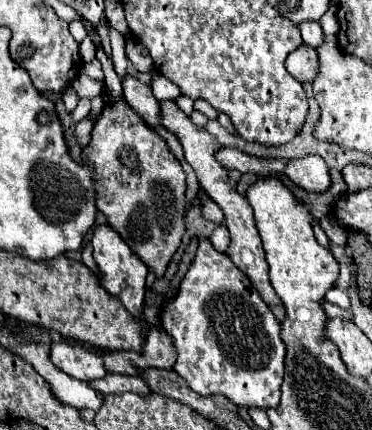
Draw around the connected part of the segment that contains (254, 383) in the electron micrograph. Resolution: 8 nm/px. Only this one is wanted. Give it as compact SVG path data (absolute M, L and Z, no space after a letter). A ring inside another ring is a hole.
M200 238L196 256L180 282L180 290L170 302L164 304L158 326L174 340L176 362L172 370L180 378L184 378L194 392L202 396L222 394L236 406L246 408L268 410L278 406L286 358L286 346L280 338L280 322L276 320L272 310L262 302L260 294L246 278L246 274L242 274L242 270L234 266L228 254L218 252L208 238Z

